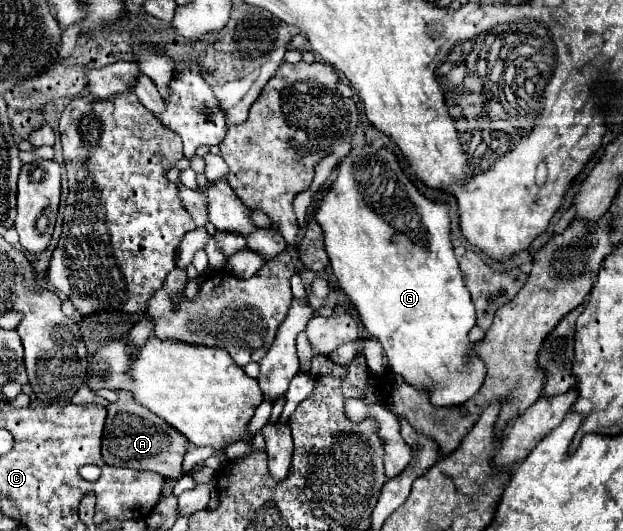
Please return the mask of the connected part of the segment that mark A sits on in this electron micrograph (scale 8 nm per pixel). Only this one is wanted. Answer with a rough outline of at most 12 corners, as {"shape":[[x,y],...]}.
{"shape":[[128,390],[108,406],[108,466],[182,476],[188,440]]}

